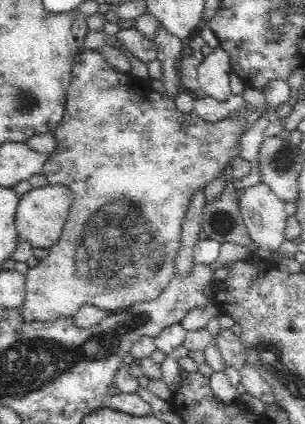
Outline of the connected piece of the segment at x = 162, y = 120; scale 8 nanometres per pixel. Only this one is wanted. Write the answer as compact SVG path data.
M82 47L73 61L72 77L65 94L66 106L64 116L57 122L57 126L51 131L55 137L55 150L46 160L41 170L48 184L62 184L70 188L74 194L73 204L69 208L67 220L61 228L59 239L55 240L49 248L47 256L39 260L39 265L29 268L26 275L24 304L19 306L22 314L21 324L33 324L33 322L49 322L61 320L61 318L73 318L83 306L95 305L96 308L108 313L117 313L125 310L133 304L147 303L156 300L176 275L175 259L180 249L181 228L189 206L189 200L197 188L203 184L215 180L219 172L224 171L225 164L229 164L239 154L239 136L253 126L253 122L261 116L261 110L247 112L247 108L241 108L237 116L225 118L214 123L205 123L194 113L190 115L181 113L176 105L169 99L167 93L154 91L149 82L131 75L130 72L117 71L104 59L104 56L95 49Z

